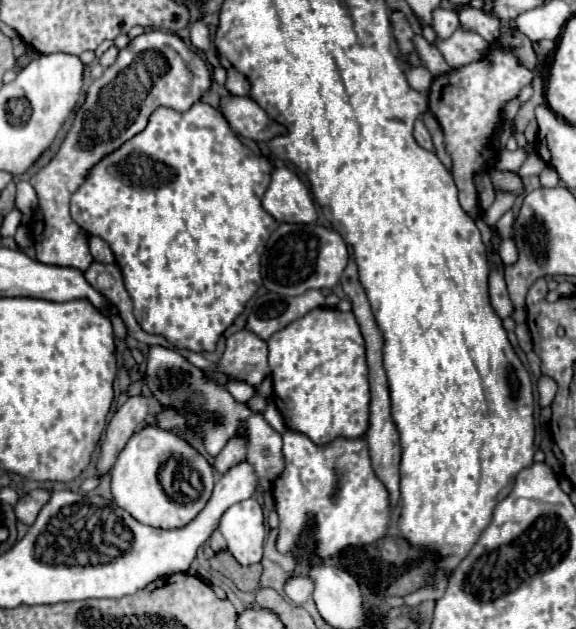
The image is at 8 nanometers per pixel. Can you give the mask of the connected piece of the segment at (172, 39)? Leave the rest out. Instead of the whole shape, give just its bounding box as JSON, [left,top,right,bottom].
[30,31,212,273]

